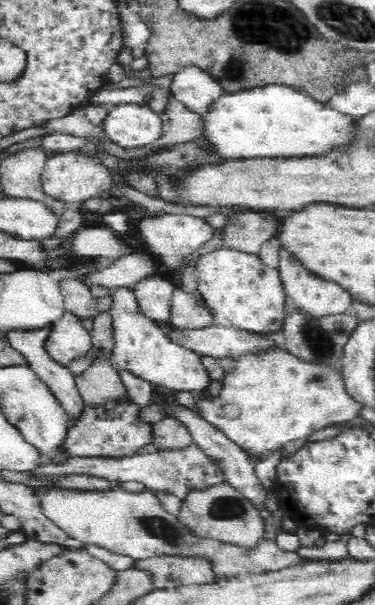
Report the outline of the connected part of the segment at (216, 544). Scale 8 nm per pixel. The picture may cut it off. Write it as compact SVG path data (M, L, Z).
M121 489L94 492L50 492L42 495L44 515L70 537L96 544L114 554L124 554L134 560L160 557L180 557L206 561L215 581L242 573L272 572L306 560L278 546L276 539L260 538L256 546L240 546L210 536L200 536L184 525L176 515L162 508L150 490L138 494L123 493Z

